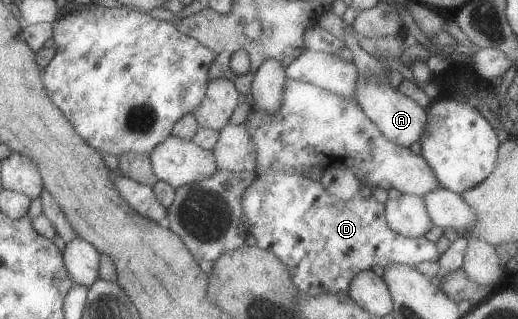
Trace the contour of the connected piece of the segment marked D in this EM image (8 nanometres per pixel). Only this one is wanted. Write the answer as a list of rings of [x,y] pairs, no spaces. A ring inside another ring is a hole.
[[[264,172],[257,174],[256,180],[244,190],[242,195],[244,222],[248,234],[256,240],[256,246],[271,252],[288,270],[292,284],[301,294],[318,296],[318,294],[336,294],[347,292],[350,280],[360,270],[371,270],[374,266],[388,268],[390,264],[415,266],[422,261],[438,262],[440,253],[436,245],[423,236],[404,237],[388,228],[385,219],[384,205],[377,202],[372,195],[362,198],[359,193],[350,200],[338,200],[330,196],[320,181],[312,181],[296,174],[284,172]]]

